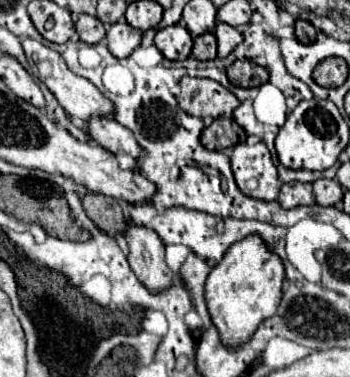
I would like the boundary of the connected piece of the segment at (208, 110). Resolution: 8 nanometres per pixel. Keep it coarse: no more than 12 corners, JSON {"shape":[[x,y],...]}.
{"shape":[[185,75],[179,107],[193,117],[231,117],[239,99],[213,79]]}

